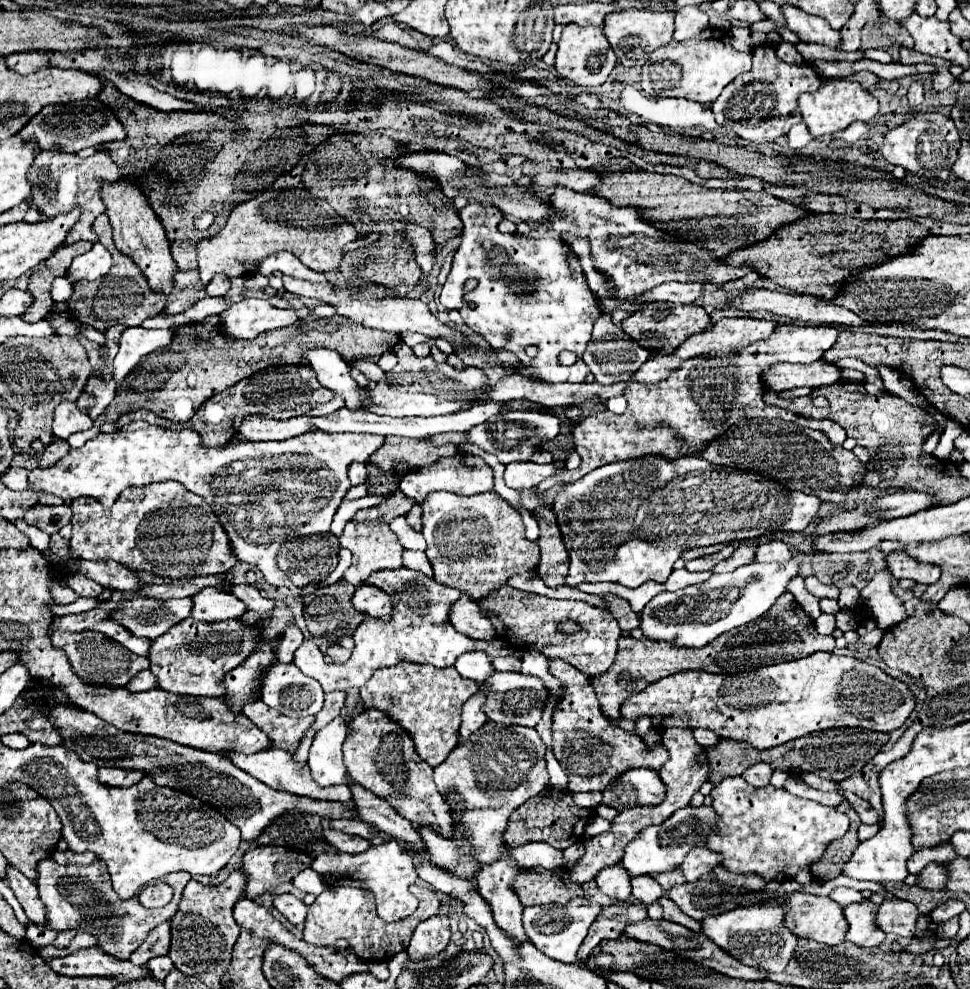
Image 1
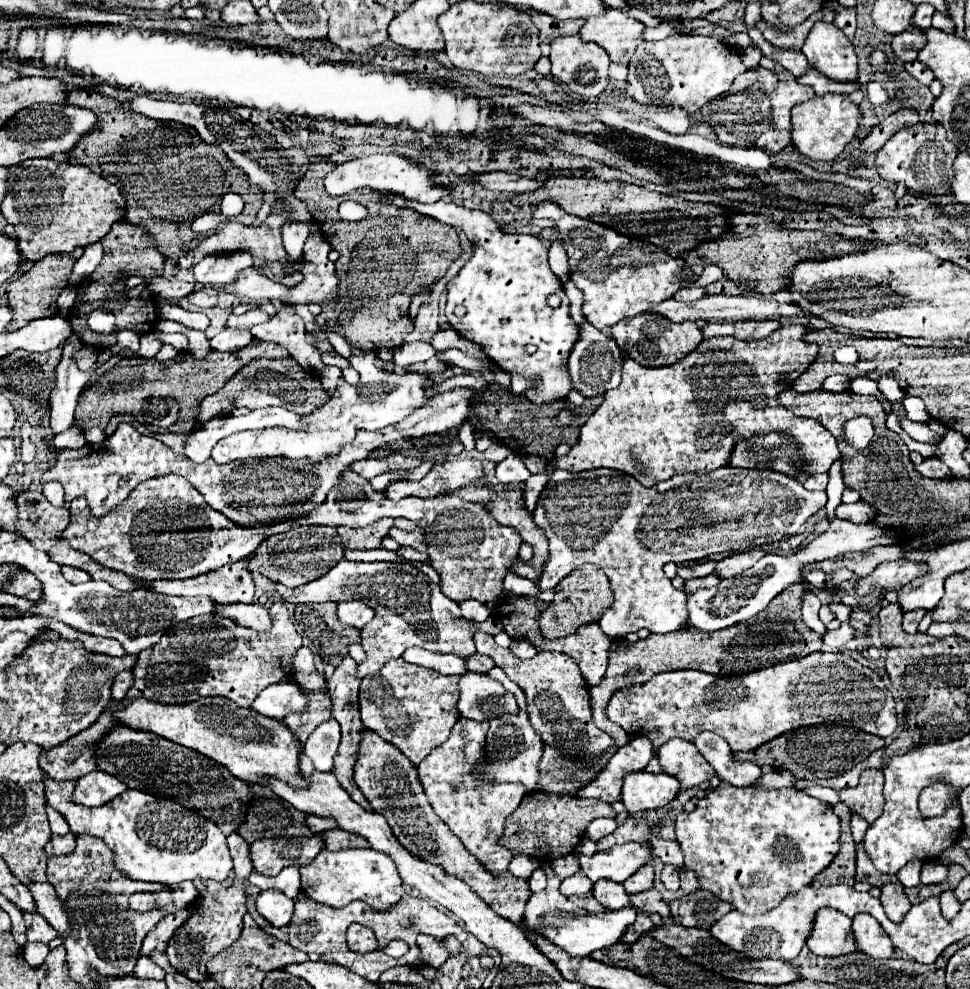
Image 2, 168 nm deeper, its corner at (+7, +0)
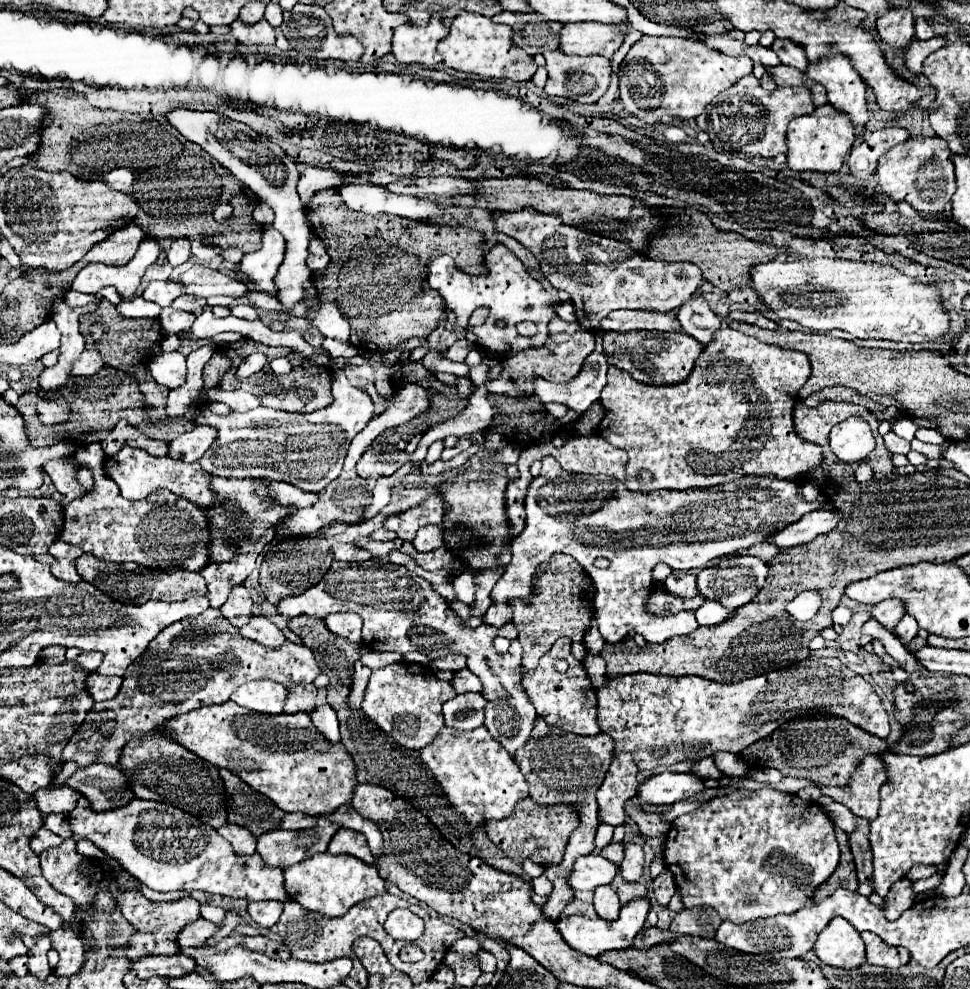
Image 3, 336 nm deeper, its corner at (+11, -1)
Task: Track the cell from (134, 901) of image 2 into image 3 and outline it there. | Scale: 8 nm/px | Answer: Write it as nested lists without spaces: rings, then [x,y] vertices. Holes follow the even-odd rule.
[[[126,891],[122,899],[118,899],[118,905],[124,913],[124,917],[138,927],[134,939],[128,941],[128,957],[132,961],[140,961],[148,955],[174,955],[178,951],[176,947],[176,927],[184,927],[192,919],[200,917],[200,903],[194,897],[184,897],[178,901],[168,901],[168,903],[154,903],[148,901],[142,893],[138,891]]]

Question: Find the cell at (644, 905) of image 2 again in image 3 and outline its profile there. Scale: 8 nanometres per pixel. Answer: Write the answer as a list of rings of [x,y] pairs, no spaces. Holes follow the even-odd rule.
[[[616,875],[616,879],[610,883],[610,887],[618,893],[622,905],[626,905],[626,903],[630,903],[634,899],[648,897],[648,889],[646,889],[644,883],[628,883],[628,881],[620,879],[620,875]]]

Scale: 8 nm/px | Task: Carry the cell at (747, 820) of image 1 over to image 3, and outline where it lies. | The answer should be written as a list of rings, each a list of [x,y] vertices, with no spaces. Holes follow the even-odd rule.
[[[742,789],[742,791],[734,791],[726,797],[716,797],[708,803],[704,803],[702,807],[698,807],[696,811],[676,817],[672,821],[672,827],[670,827],[670,831],[666,835],[666,843],[664,843],[664,863],[666,863],[668,871],[672,871],[672,875],[674,875],[674,881],[676,881],[676,887],[680,889],[680,893],[682,893],[684,905],[686,907],[710,905],[718,911],[722,921],[728,919],[732,923],[746,923],[746,921],[760,919],[760,917],[772,917],[772,915],[780,915],[780,913],[798,911],[812,897],[812,891],[832,875],[832,871],[838,865],[838,857],[840,857],[840,853],[838,853],[836,837],[834,837],[834,823],[826,815],[826,811],[818,803],[804,801],[798,795],[788,795],[788,793],[774,791],[774,789],[758,789],[758,791]]]

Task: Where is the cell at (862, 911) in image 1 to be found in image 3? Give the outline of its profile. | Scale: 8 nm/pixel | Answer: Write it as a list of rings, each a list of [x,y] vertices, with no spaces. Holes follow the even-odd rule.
[[[862,931],[860,937],[866,943],[866,959],[870,965],[882,965],[888,969],[896,969],[910,961],[910,955],[904,947],[892,947],[870,931]]]

